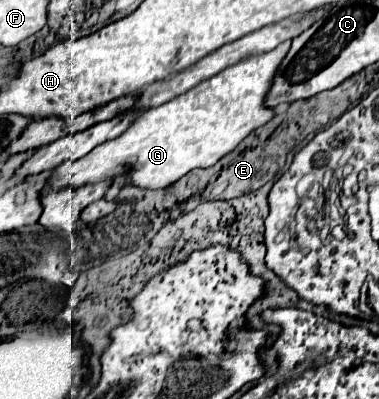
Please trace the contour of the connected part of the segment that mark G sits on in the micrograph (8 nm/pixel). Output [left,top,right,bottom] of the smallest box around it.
[39,41,291,225]

